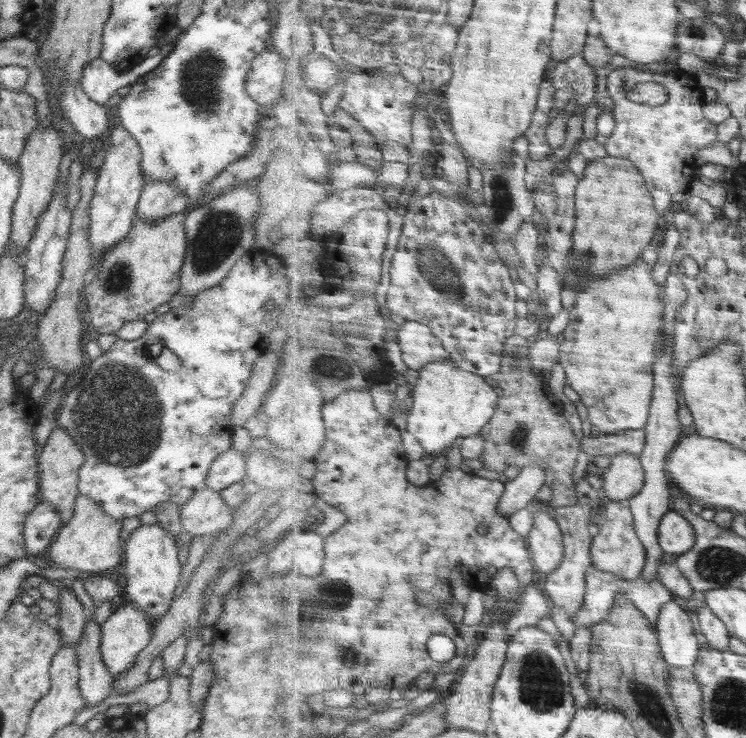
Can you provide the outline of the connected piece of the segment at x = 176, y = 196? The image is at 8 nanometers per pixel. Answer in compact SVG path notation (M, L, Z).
M152 181L143 185L137 204L137 216L143 221L159 221L189 208L188 199L170 181Z

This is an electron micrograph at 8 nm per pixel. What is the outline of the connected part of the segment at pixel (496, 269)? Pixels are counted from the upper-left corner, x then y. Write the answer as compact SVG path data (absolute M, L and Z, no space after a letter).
M435 190L424 197L409 198L408 202L409 210L404 216L398 248L391 264L391 287L387 296L389 309L394 316L430 326L443 340L456 365L490 378L501 372L504 354L508 352L505 342L516 335L519 327L519 301L512 272L495 244L486 238L482 224L466 214L464 204L450 198L444 191Z

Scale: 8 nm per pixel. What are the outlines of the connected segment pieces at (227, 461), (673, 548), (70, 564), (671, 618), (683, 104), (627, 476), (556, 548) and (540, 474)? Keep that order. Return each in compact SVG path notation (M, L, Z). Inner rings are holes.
M232 446L220 453L209 468L206 486L214 492L220 492L230 484L240 483L246 470L246 457L239 450L232 449Z
M670 511L664 518L660 529L660 542L668 554L678 556L690 552L696 546L698 532L688 517L678 511Z
M78 495L72 518L57 532L50 545L50 558L58 568L75 570L77 574L92 575L106 573L114 568L123 556L123 542L120 539L121 520L107 515L102 507L86 495Z
M676 599L664 606L657 626L663 657L672 667L694 667L702 644L696 636L694 622L683 601Z
M622 67L610 76L609 91L616 103L612 113L617 118L617 130L606 142L607 152L613 157L633 160L644 172L652 192L656 188L670 194L688 192L700 171L700 166L696 164L697 154L719 141L719 124L705 115L706 102L700 96L700 90L697 85L688 82L682 71L684 69L679 67L664 73ZM650 81L664 84L670 101L662 106L650 106L630 100L630 92L635 86Z
M623 452L613 457L612 466L603 474L604 495L608 500L629 503L643 491L647 483L647 473L640 455L631 452Z
M550 513L535 514L535 525L527 536L527 542L542 579L558 570L566 559L567 547L563 529Z
M531 464L523 468L518 478L507 482L507 492L499 504L504 516L512 516L536 501L542 487L546 486L547 474L543 464Z

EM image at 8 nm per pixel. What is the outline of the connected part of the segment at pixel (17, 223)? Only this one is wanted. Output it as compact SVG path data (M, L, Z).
M37 124L29 138L26 139L26 144L19 158L21 181L17 199L12 207L10 237L10 244L19 250L17 252L18 258L23 255L28 241L36 230L40 215L54 196L54 187L57 185L58 174L60 174L58 166L60 166L63 155L61 136L56 129L58 128L43 128Z

